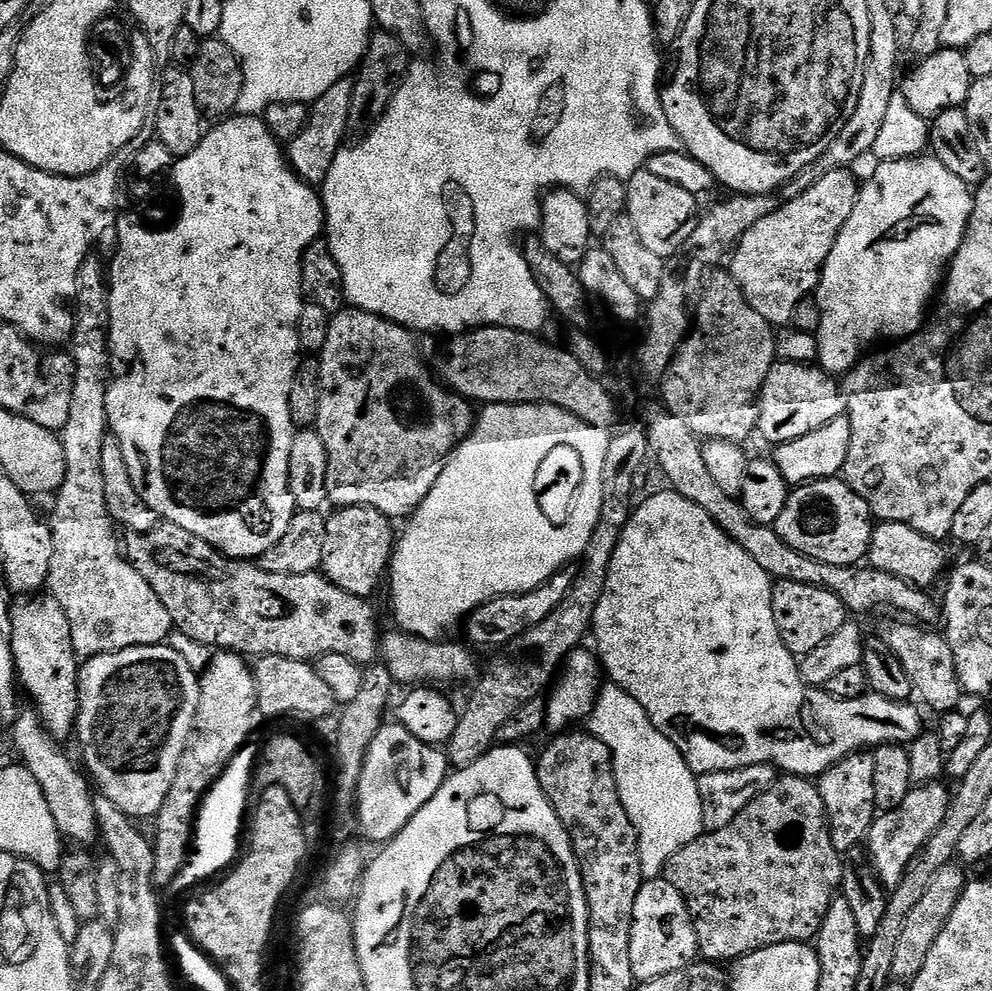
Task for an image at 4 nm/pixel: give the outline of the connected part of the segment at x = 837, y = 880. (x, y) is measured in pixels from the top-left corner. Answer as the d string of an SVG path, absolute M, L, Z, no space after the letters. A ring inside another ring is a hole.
M784 774L776 779L774 786L770 786L770 790L766 790L766 794L754 798L754 802L750 802L750 806L746 806L746 810L742 810L742 814L738 814L738 818L734 818L734 822L730 822L730 826L722 826L722 830L702 834L694 842L682 846L682 850L678 850L678 854L674 854L670 858L662 876L663 879L672 883L674 890L678 890L678 894L682 894L682 898L686 902L688 913L694 922L699 955L705 961L731 962L745 956L747 952L753 952L766 946L774 946L782 942L815 941L816 936L820 933L822 922L826 918L826 910L830 910L830 902L841 891L844 882L844 866L842 853L837 850L830 838L828 815L822 806L822 794L819 787L811 779L803 776Z

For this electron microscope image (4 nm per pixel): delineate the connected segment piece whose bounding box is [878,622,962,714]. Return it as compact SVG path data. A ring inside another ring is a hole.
M915 622L900 623L904 624L882 625L878 638L891 650L894 658L902 662L902 667L906 669L906 675L912 683L915 699L925 709L933 708L936 714L957 711L961 707L962 689L958 678L958 666L954 666L954 653L950 651L947 640L931 627L921 626Z

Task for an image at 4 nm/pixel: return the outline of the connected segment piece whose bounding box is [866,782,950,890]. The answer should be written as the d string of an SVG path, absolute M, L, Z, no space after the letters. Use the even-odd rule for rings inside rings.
M933 782L913 787L912 792L906 794L902 806L889 812L880 812L872 821L866 841L866 856L885 889L896 888L898 882L902 882L902 874L910 858L914 858L914 854L918 854L930 834L934 834L934 830L942 826L942 818L946 814L950 799L949 789L944 789L942 785L943 783Z

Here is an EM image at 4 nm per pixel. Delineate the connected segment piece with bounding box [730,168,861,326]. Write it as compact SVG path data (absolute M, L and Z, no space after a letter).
M847 168L827 172L798 198L781 203L774 214L766 214L762 222L754 222L736 245L730 275L742 290L746 302L773 326L788 326L795 321L802 301L819 289L820 273L830 258L830 250L838 234L854 214L861 185L856 184Z

